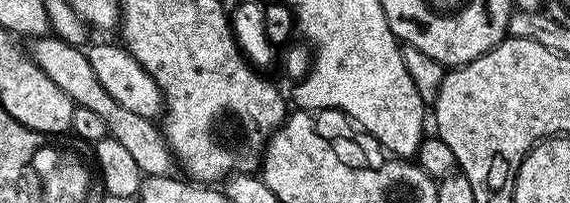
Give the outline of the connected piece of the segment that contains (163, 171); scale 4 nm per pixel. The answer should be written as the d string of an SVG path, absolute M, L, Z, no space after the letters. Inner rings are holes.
M46 35L44 37L32 38L27 52L36 65L41 68L43 75L63 91L73 100L76 107L87 107L87 111L92 111L94 115L99 115L103 119L103 127L106 134L115 138L124 149L135 159L139 171L146 178L167 177L174 172L175 158L172 151L169 150L169 144L165 141L164 132L157 129L152 120L143 115L135 115L135 111L127 111L111 95L107 95L107 90L99 84L99 79L95 76L95 70L91 68L89 54L84 48L72 45L56 35Z

